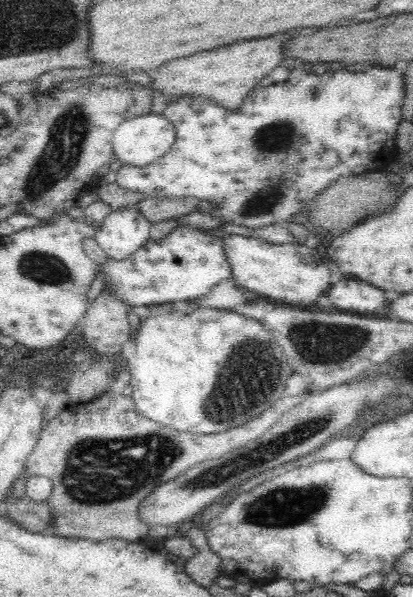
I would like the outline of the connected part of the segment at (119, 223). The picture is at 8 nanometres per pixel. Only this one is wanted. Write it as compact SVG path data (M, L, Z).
M129 205L115 209L102 222L94 225L94 238L107 257L121 261L131 257L149 241L151 225L136 206Z

